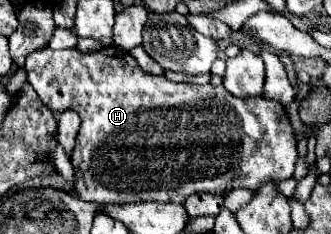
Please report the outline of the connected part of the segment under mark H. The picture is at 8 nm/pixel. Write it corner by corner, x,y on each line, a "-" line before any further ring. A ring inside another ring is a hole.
44,47
28,55
26,73
30,85
48,109
74,109
80,113
82,125
70,161
78,171
74,191
86,201
184,203
192,193
210,191
216,195
226,195
236,187
258,189
266,181
280,183
294,173
298,153
296,139
284,107
270,99
238,99
222,85
200,87
172,83
166,77
148,75
138,67
136,59
130,57
128,51
118,47
104,47
88,55
74,53
74,49
50,51
50,47

